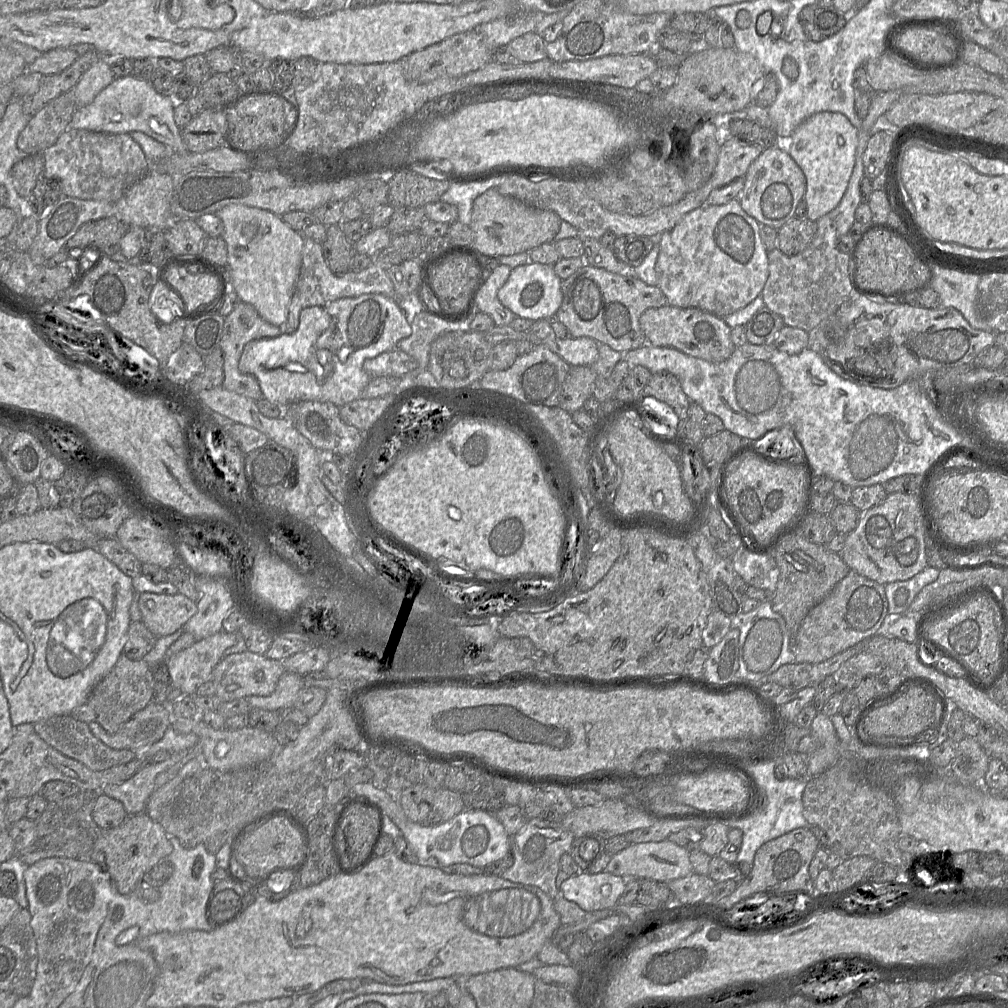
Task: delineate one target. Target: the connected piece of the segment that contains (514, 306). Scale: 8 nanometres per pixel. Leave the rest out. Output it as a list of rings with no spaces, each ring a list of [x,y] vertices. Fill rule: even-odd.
[[[532,262],[513,268],[497,296],[502,305],[516,316],[532,321],[555,318],[563,300],[561,282],[554,272],[553,265]]]

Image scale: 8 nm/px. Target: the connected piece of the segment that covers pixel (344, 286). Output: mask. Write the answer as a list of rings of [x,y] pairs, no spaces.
[[[304,237],[300,273],[289,304],[287,321],[285,325],[279,326],[281,334],[292,334],[297,330],[300,313],[304,308],[326,305],[340,298],[359,297],[363,294],[381,294],[396,299],[394,285],[386,270],[381,266],[373,262],[369,267],[359,272],[349,270],[344,274],[335,274],[324,258],[322,244]]]

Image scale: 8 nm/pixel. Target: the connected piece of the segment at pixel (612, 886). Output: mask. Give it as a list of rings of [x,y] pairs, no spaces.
[[[600,872],[571,875],[560,887],[563,896],[585,911],[612,908],[625,889],[625,878]]]

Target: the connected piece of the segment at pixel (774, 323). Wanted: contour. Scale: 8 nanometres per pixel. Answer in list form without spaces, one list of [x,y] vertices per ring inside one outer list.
[[[764,306],[744,326],[749,343],[772,345],[784,325],[784,320],[779,314]]]

